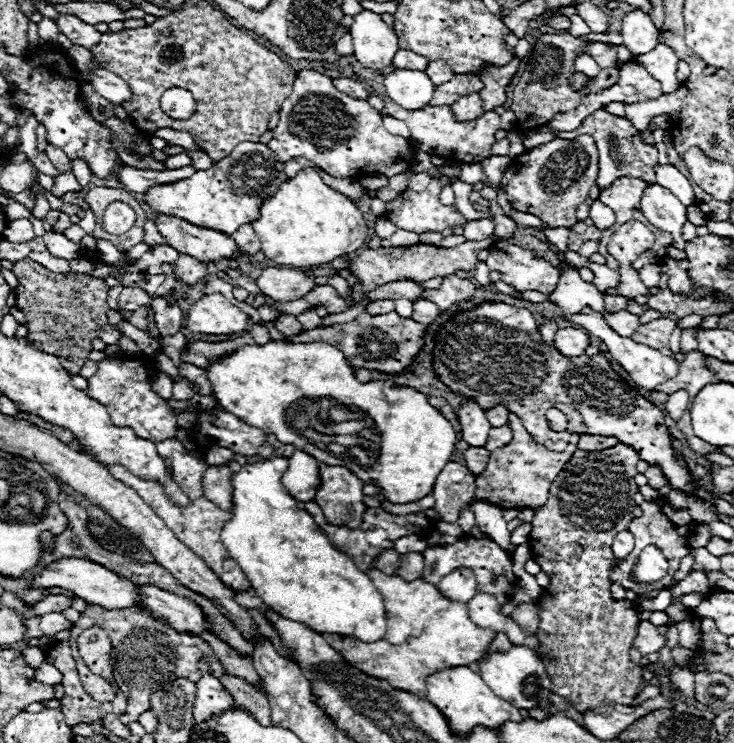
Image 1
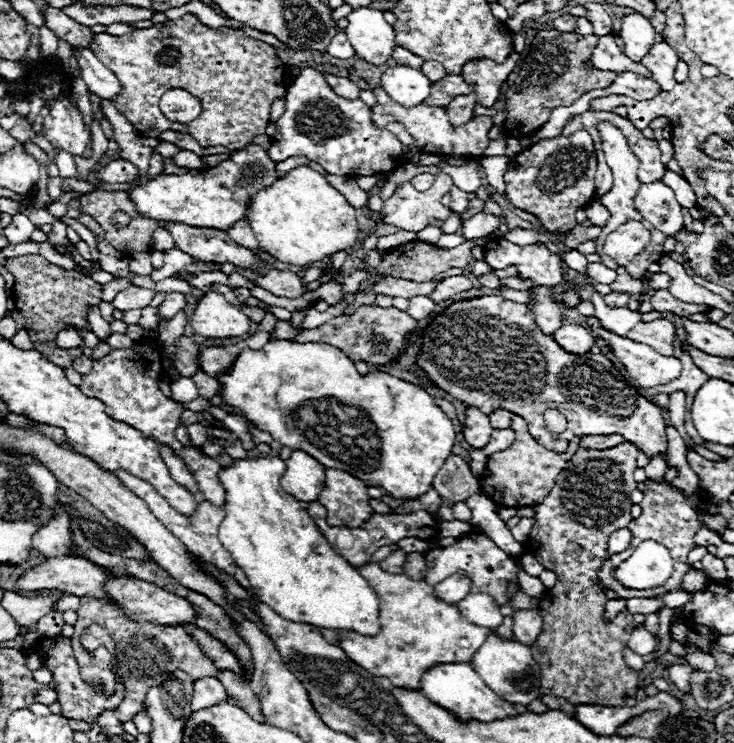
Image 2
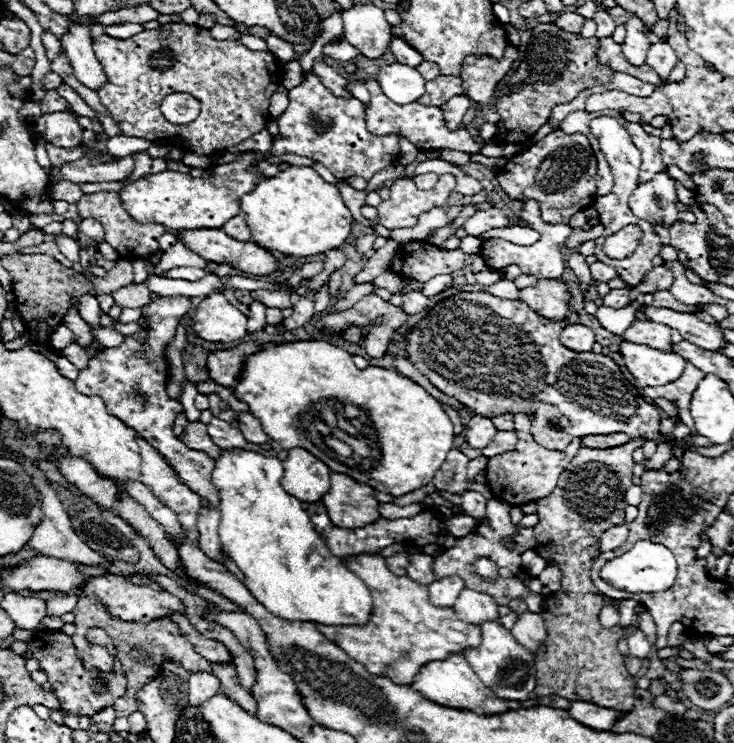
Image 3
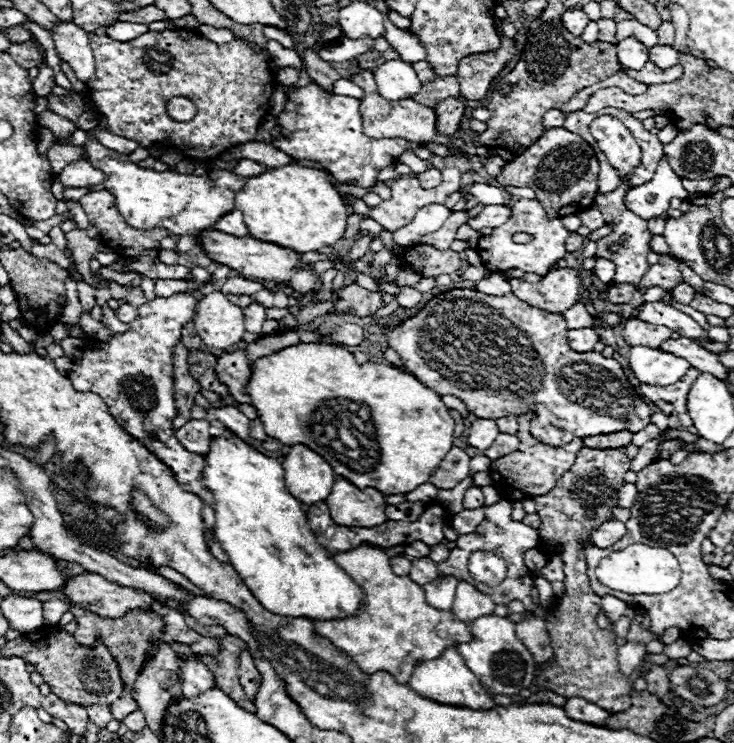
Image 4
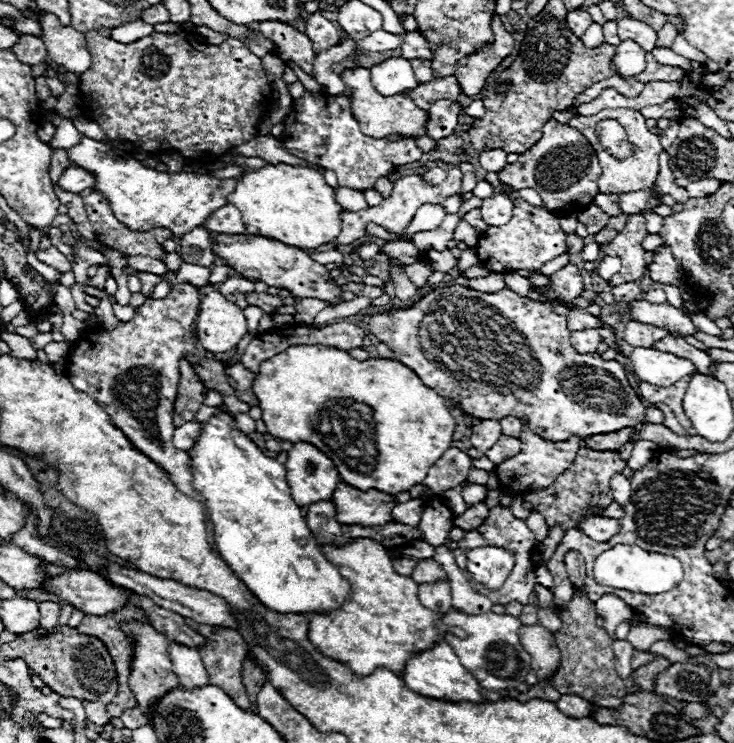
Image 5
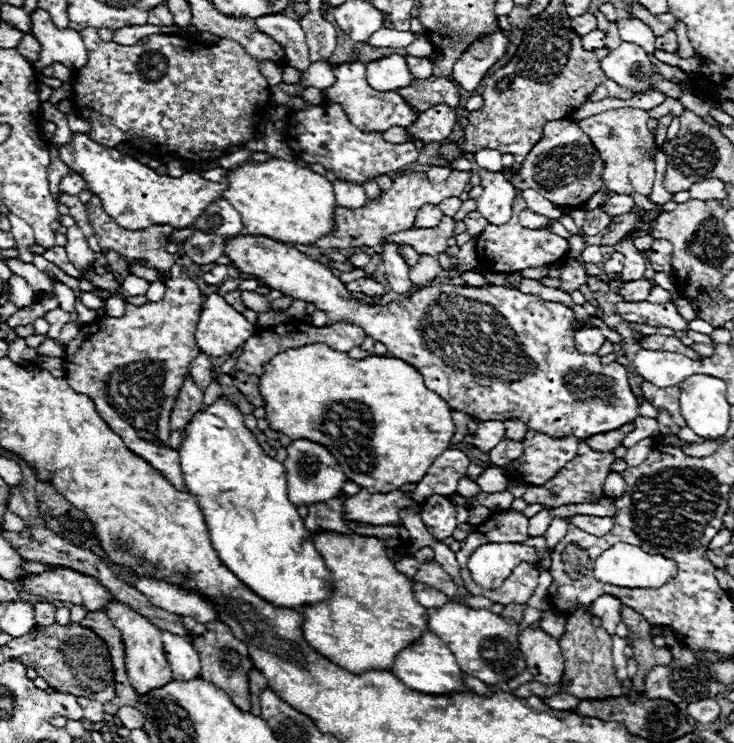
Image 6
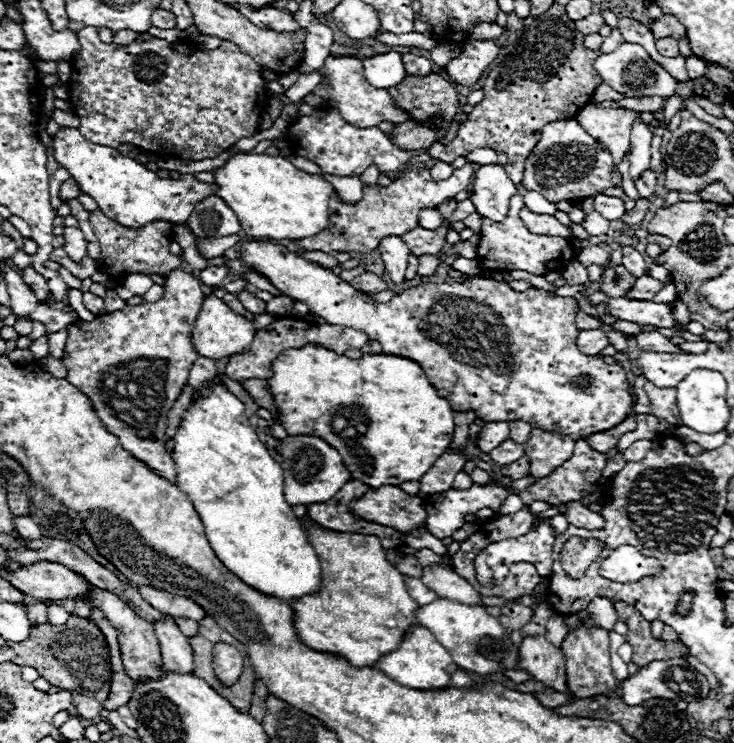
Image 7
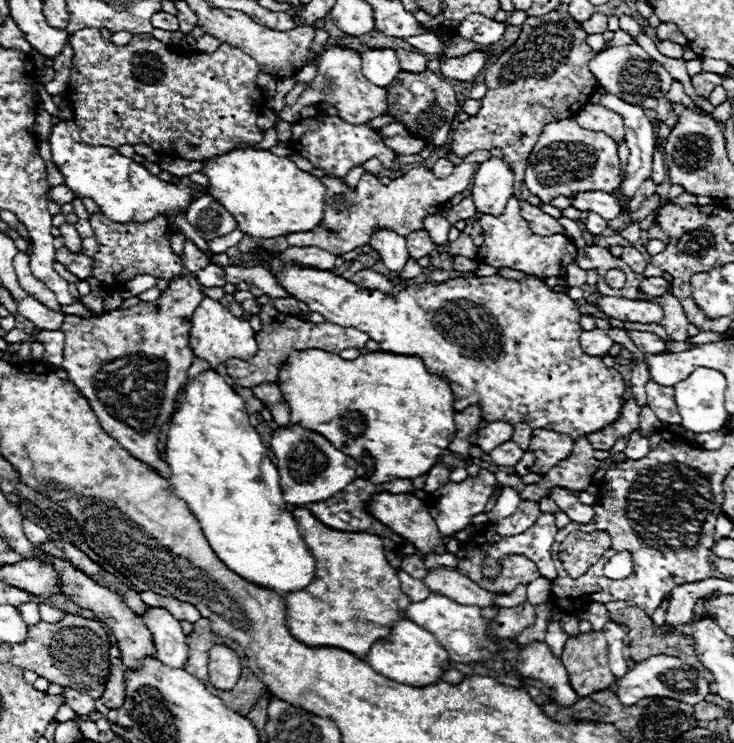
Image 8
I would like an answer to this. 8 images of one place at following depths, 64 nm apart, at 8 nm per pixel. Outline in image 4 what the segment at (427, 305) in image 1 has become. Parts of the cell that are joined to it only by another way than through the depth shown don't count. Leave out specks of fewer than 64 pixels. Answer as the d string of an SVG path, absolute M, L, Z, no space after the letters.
M404 286L402 292L400 292L396 298L398 298L398 306L408 308L408 310L412 310L412 308L420 308L420 306L426 304L424 296L422 296L418 290L410 288L410 286Z

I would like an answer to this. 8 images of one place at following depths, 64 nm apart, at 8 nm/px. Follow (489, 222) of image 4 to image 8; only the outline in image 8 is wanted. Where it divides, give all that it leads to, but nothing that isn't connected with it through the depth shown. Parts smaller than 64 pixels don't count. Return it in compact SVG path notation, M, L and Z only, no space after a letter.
M490 158L482 162L474 174L472 182L472 200L480 214L498 214L504 212L508 198L514 194L514 176L512 170L500 158Z

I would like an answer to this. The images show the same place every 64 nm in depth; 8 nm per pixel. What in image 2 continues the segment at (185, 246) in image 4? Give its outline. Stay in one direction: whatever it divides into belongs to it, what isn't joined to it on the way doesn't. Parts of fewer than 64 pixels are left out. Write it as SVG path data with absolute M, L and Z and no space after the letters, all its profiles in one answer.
M172 248L172 250L164 256L164 266L162 266L160 270L152 270L150 278L152 278L154 282L160 282L160 280L164 280L164 278L174 276L176 272L184 270L184 266L194 264L194 262L196 262L196 260L194 260L192 256L184 254L184 252L182 252L182 250L178 250L178 248Z

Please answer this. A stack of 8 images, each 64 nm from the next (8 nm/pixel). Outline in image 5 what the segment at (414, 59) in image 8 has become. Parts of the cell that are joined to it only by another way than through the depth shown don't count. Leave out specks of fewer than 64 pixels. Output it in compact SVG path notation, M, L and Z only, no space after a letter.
M412 60L410 64L412 64L412 68L414 68L414 74L416 74L418 82L428 82L428 80L434 78L428 60Z

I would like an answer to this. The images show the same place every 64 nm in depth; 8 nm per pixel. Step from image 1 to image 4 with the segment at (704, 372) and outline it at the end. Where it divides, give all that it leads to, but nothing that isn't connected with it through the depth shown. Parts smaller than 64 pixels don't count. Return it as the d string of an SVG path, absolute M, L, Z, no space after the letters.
M690 368L688 374L684 374L684 378L680 378L680 382L672 384L672 386L648 386L648 384L640 384L638 386L638 394L642 398L662 398L666 402L670 402L676 412L678 412L678 418L682 422L692 422L688 412L686 412L686 398L688 398L688 392L692 388L692 382L696 382L696 378L700 376L700 372L696 368Z

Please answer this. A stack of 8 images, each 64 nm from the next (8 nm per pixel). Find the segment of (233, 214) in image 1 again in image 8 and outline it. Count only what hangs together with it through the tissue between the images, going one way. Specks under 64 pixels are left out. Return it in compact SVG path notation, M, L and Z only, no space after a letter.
M62 122L62 124L54 124L52 126L52 134L50 134L50 146L52 146L52 162L58 166L58 170L64 174L66 178L66 186L76 192L78 198L92 198L98 206L100 212L104 212L106 218L112 218L114 222L148 222L156 216L176 216L176 214L186 214L192 198L192 192L196 188L196 184L190 182L190 178L180 178L178 184L170 184L160 180L158 176L150 174L142 164L134 162L132 158L126 158L122 154L118 154L116 148L110 146L90 146L84 144L80 140L78 134L78 126L74 122Z

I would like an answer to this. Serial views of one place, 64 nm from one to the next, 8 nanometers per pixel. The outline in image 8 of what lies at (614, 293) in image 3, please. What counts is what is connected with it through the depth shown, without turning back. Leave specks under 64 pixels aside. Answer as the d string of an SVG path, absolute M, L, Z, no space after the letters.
M644 278L644 282L640 284L640 292L648 294L648 298L666 294L666 290L668 290L668 282L664 278Z

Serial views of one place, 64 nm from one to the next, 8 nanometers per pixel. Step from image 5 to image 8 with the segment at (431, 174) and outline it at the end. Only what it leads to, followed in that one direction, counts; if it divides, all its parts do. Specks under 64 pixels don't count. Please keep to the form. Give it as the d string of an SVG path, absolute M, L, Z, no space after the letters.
M440 158L434 166L432 166L432 174L436 174L436 178L446 178L448 174L452 174L454 170L454 164L446 158Z

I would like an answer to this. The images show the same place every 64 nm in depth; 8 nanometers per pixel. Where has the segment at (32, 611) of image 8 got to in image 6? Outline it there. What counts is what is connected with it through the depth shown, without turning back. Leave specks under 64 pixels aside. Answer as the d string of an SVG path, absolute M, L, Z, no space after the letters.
M50 602L34 604L34 614L36 614L38 626L52 626L52 624L56 624L54 612L56 612L56 606L52 606Z

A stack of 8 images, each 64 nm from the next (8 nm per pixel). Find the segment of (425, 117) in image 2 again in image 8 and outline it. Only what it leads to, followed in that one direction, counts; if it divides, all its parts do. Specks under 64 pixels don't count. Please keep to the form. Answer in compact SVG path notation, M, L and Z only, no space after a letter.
M328 48L318 62L318 74L314 78L314 82L310 84L310 88L296 100L296 104L286 106L280 112L280 118L296 124L302 116L300 110L304 106L314 106L318 102L326 102L330 106L334 106L340 114L340 118L344 122L350 124L368 124L372 118L376 116L386 116L388 112L388 100L386 100L386 90L380 86L370 84L364 74L362 74L362 66L360 66L360 54L354 50L342 50L342 48Z

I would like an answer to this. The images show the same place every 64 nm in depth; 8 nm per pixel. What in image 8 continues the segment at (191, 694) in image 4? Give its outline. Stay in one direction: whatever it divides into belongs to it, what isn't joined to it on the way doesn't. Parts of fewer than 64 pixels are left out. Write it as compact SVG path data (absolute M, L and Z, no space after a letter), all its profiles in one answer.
M150 608L142 620L154 636L156 658L166 666L184 668L188 658L188 644L180 622L164 608Z

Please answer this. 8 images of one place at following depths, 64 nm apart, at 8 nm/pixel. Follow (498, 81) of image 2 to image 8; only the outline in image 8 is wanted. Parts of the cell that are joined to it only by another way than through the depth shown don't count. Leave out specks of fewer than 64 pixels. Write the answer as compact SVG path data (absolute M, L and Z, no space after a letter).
M480 48L480 50L472 50L470 54L464 54L464 56L444 60L444 62L440 62L440 72L450 80L474 82L478 78L478 74L484 70L490 54L492 52Z

